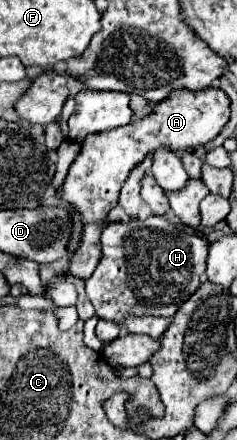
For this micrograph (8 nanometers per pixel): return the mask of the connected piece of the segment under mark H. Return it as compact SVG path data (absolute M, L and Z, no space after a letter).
M149 216L147 220L107 224L101 246L103 258L93 276L85 280L85 292L101 320L121 324L127 316L139 314L171 318L201 284L209 240L181 230L165 216Z

